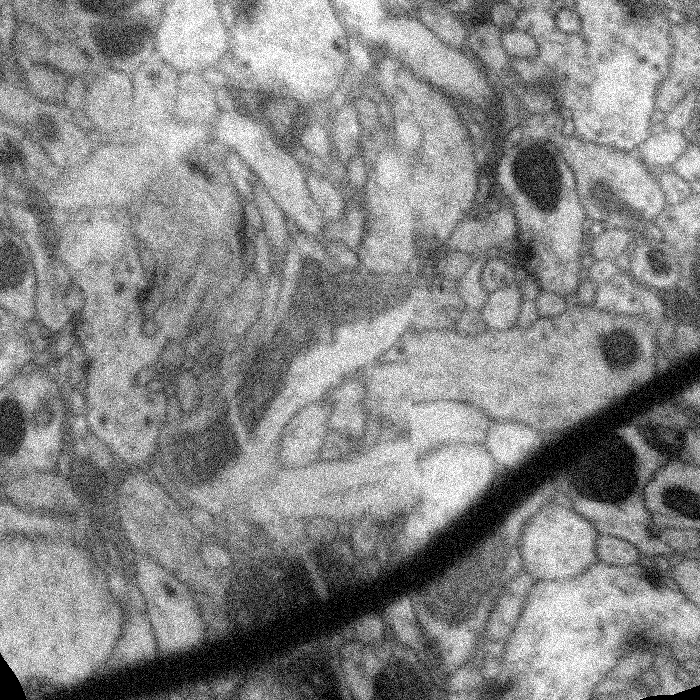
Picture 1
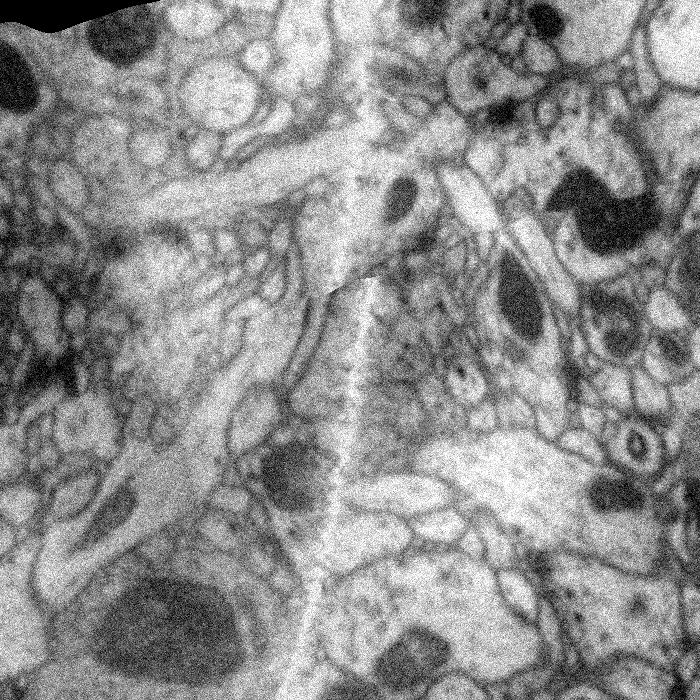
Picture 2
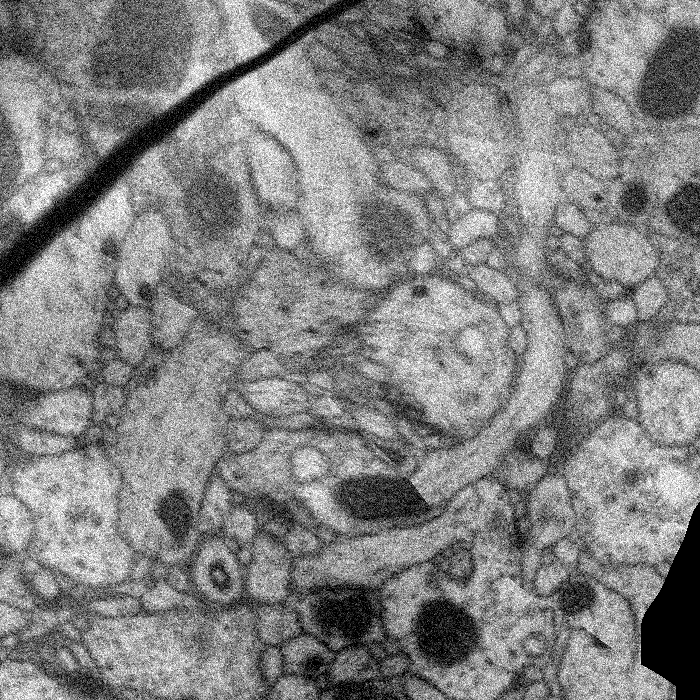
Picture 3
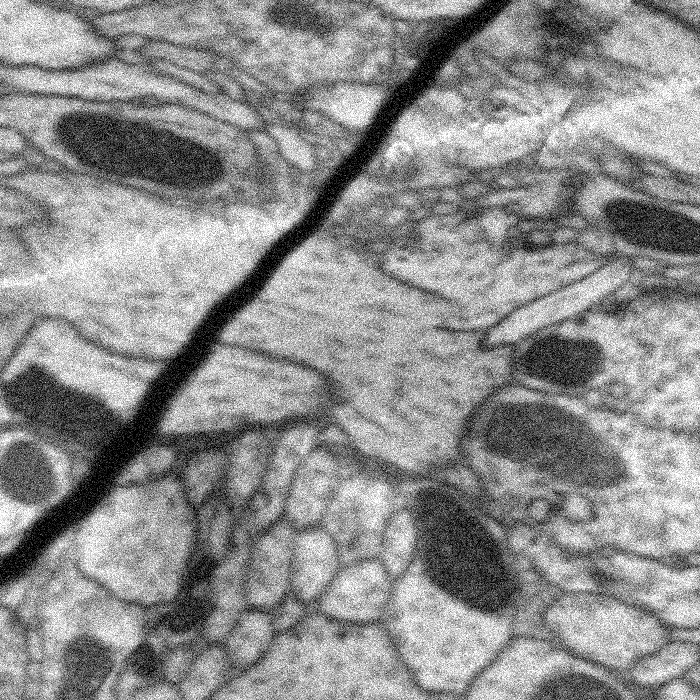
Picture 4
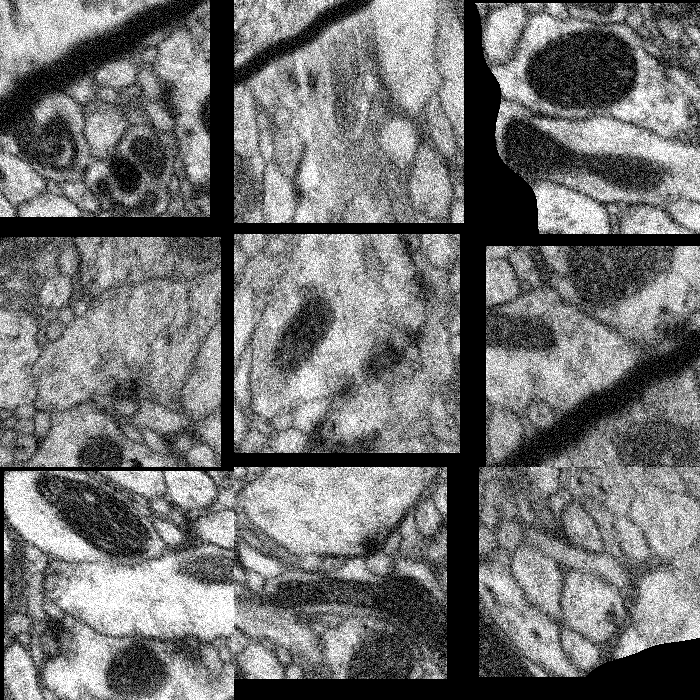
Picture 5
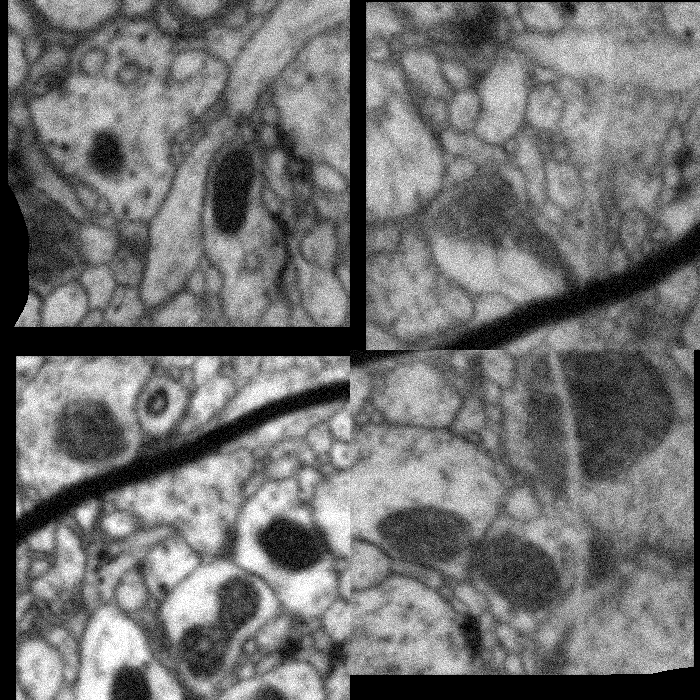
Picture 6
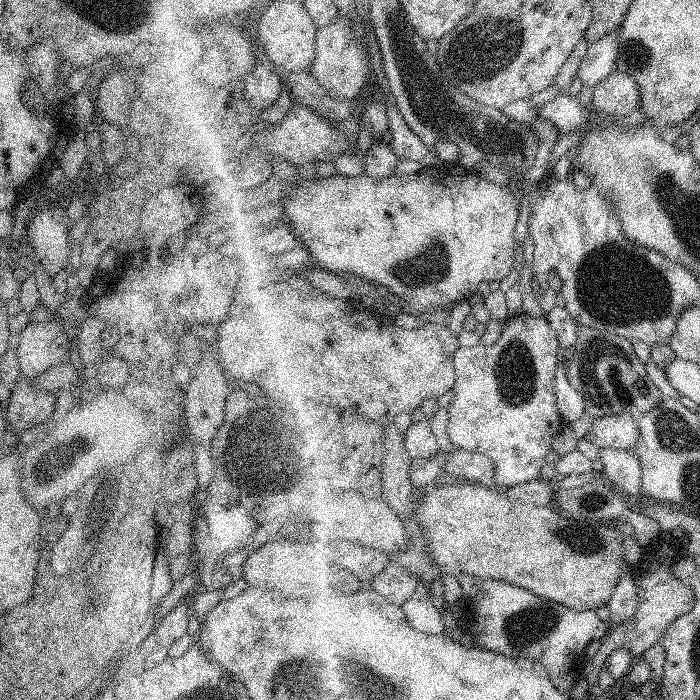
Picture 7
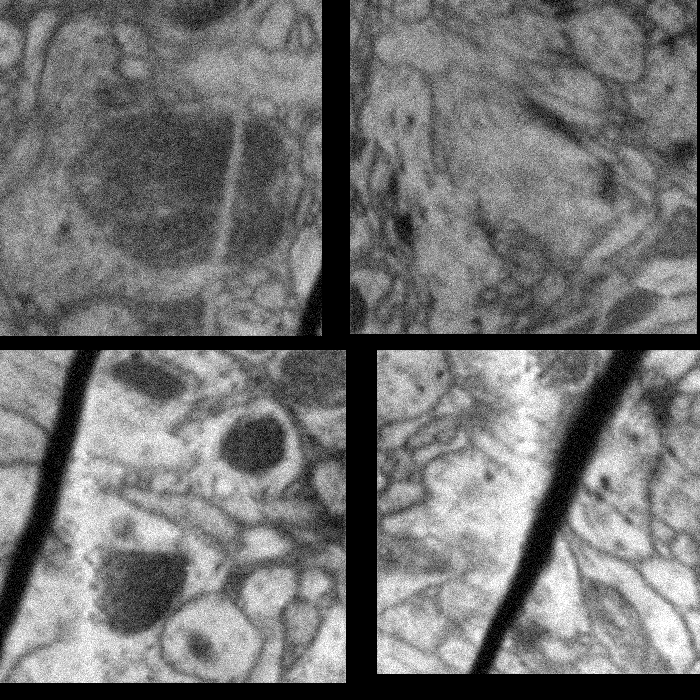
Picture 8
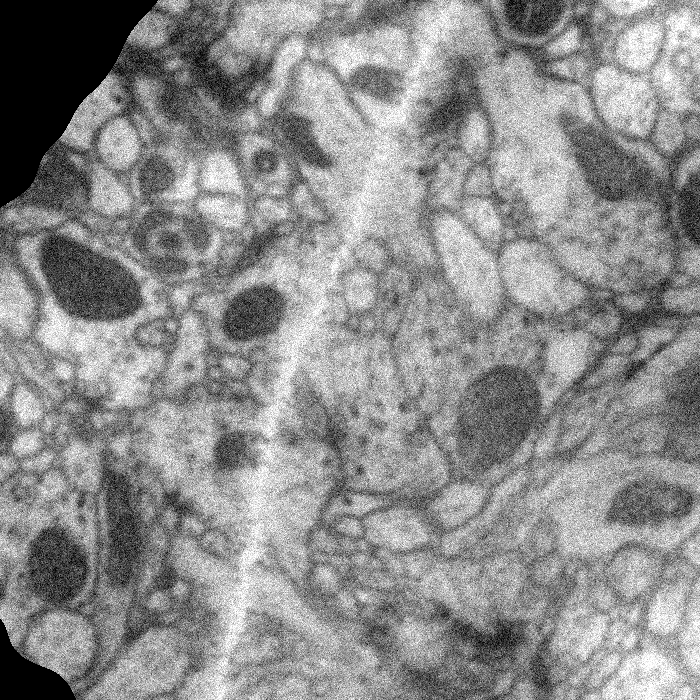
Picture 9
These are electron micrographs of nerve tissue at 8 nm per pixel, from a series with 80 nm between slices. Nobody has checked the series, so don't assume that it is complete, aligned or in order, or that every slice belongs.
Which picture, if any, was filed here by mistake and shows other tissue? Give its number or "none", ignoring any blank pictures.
4

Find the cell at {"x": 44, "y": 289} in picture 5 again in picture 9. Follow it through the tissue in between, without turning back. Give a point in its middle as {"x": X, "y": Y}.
{"x": 359, "y": 288}

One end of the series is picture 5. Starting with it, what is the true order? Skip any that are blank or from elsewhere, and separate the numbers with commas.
5, 7, 9, 2, 3, 6, 1, 8

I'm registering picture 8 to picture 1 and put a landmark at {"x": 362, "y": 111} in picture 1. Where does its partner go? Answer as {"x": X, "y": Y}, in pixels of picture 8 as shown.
{"x": 438, "y": 431}

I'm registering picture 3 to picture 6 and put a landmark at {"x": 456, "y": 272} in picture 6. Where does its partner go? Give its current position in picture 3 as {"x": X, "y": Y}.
{"x": 319, "y": 270}

